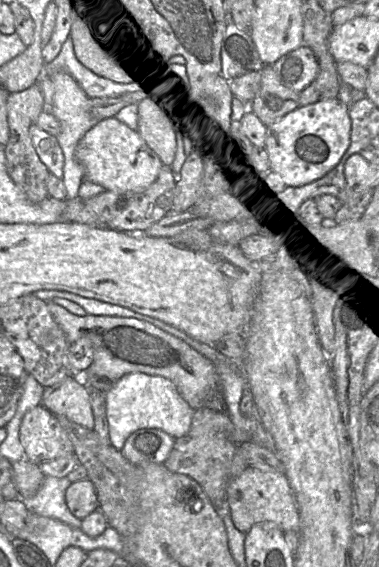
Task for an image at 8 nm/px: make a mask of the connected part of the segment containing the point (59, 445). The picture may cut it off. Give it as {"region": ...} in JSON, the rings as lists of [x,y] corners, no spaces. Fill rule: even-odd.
{"region":[[[38,405],[22,418],[19,440],[26,458],[32,463],[74,454],[74,447],[57,417],[43,405]]]}

